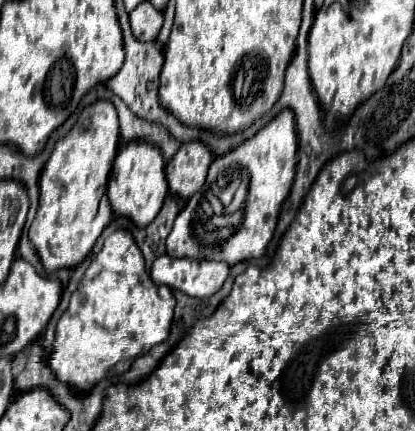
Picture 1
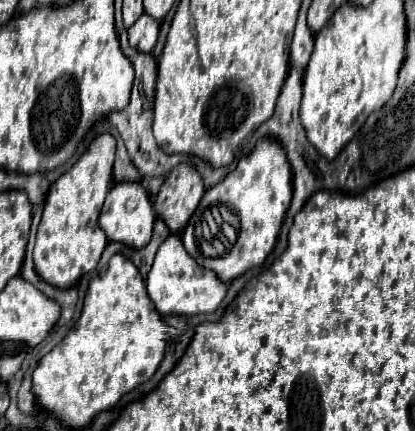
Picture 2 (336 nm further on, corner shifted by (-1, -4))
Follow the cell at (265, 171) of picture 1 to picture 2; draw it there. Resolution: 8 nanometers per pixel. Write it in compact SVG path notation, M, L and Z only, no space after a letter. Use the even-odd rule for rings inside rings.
M262 138L254 150L238 162L234 172L204 194L182 232L184 248L198 266L210 268L222 282L240 278L250 268L260 266L272 252L290 200L292 172L286 150L280 142Z

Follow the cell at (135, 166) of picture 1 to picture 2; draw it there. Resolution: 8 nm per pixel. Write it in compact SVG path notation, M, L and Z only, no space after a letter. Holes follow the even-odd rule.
M140 182L114 184L112 190L108 192L102 212L100 212L100 226L106 232L108 240L122 242L130 248L144 248L150 242L154 220L156 220L156 214L154 214L150 196Z

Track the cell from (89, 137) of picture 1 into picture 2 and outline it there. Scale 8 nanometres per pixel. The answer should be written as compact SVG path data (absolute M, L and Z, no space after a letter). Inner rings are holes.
M110 134L98 136L82 158L64 172L48 192L34 246L34 266L38 276L56 288L70 288L76 284L82 276L82 268L94 270L102 250L106 248L108 238L98 226L98 214L112 186L114 152L114 138Z

